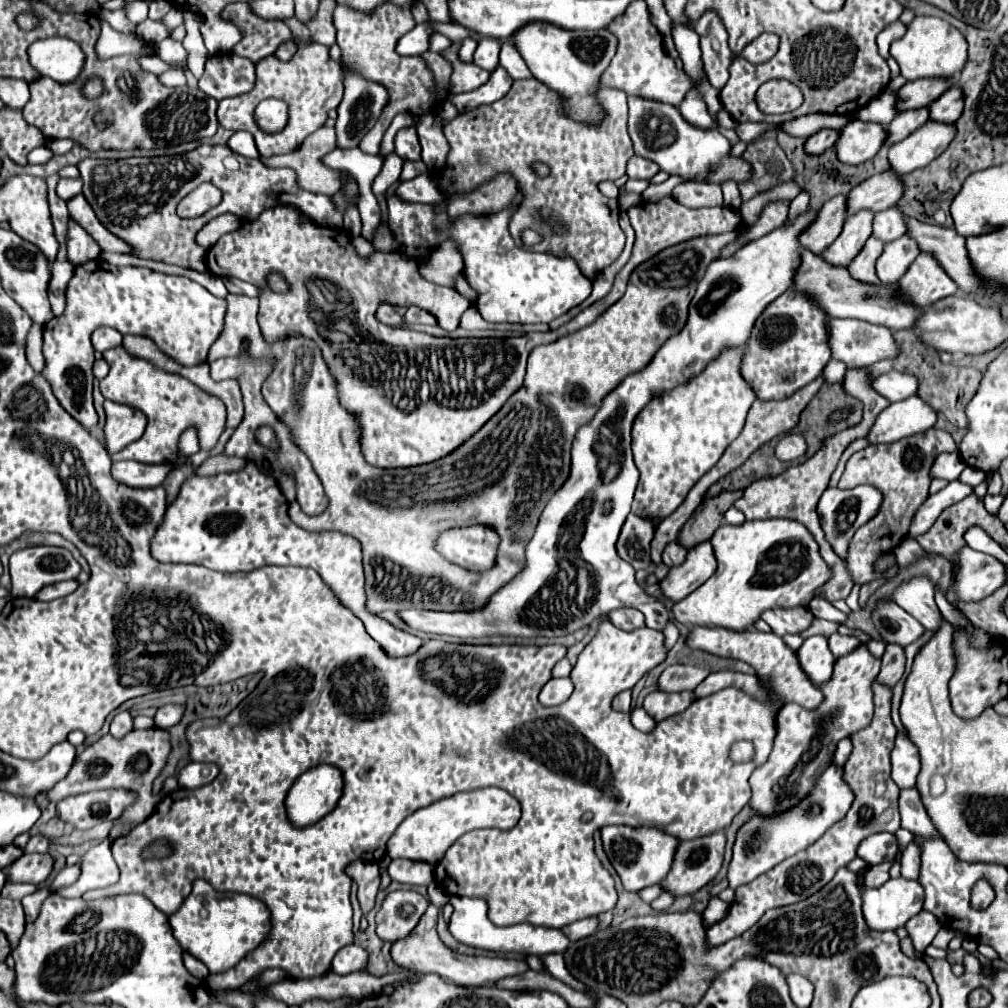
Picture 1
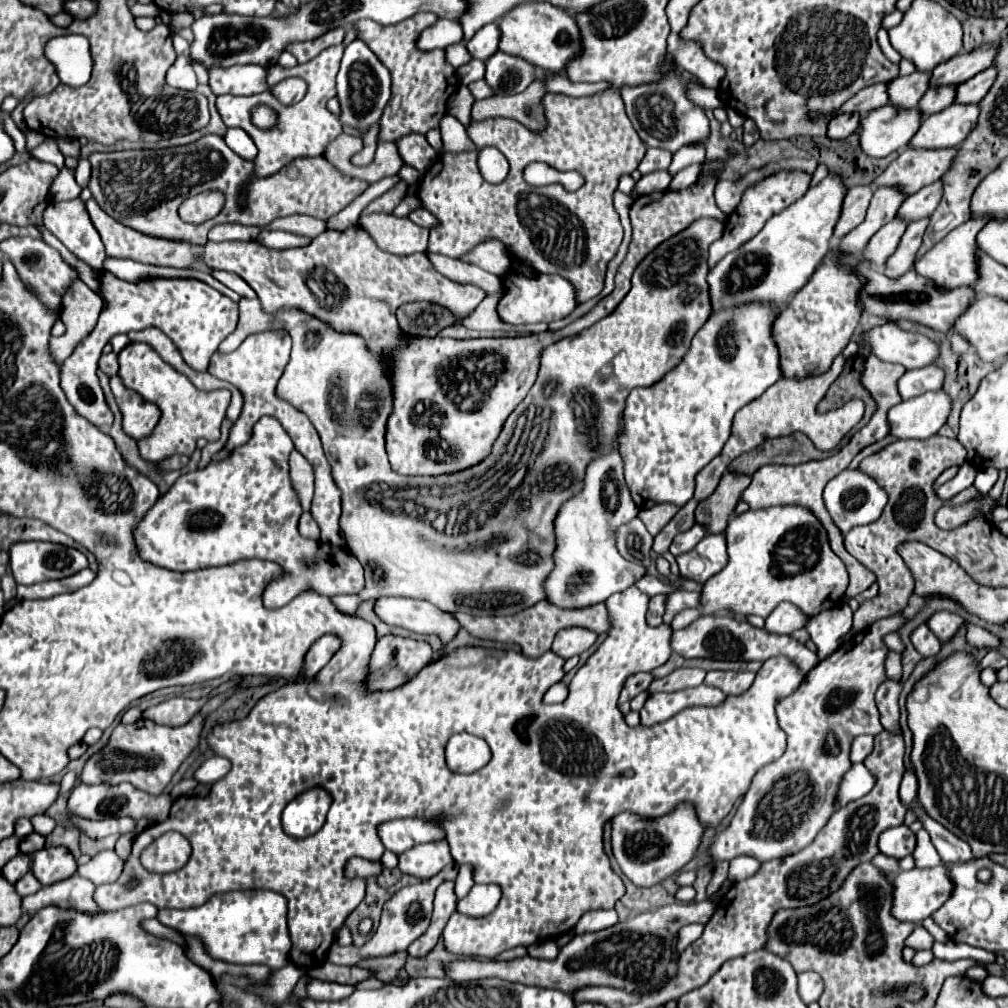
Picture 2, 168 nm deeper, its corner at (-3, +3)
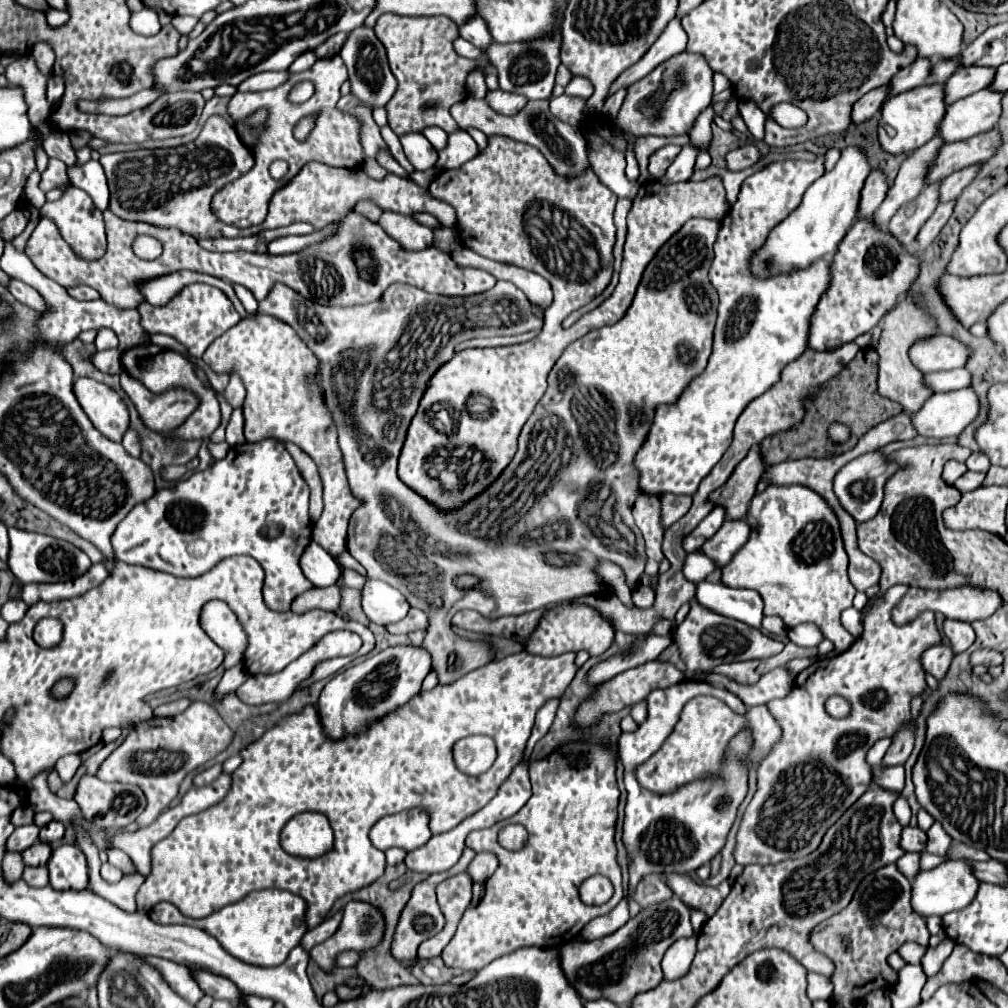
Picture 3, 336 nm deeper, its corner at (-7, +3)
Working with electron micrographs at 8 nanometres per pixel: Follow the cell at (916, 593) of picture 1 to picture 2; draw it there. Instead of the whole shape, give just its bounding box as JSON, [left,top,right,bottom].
[928,612,964,642]

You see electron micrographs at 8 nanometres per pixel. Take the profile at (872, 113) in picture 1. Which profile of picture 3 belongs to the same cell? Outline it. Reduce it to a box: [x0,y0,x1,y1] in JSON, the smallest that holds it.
[930,58,958,84]

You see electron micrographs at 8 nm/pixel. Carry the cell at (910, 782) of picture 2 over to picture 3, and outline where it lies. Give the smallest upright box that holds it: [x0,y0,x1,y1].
[894,796,912,826]

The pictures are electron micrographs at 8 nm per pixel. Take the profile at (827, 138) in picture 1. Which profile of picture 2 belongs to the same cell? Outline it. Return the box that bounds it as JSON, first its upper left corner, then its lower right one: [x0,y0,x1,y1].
[828,112,860,140]

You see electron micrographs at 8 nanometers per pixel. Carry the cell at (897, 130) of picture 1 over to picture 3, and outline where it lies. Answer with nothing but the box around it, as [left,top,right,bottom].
[944,66,994,106]

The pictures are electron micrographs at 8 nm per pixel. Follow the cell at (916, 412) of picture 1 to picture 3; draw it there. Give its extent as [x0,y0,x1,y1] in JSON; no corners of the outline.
[912,388,978,438]

